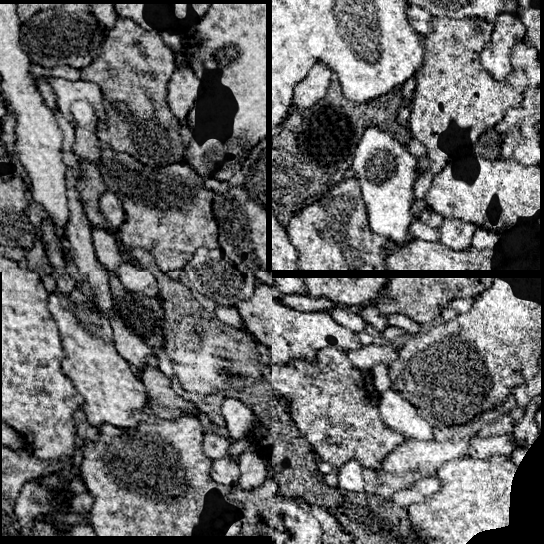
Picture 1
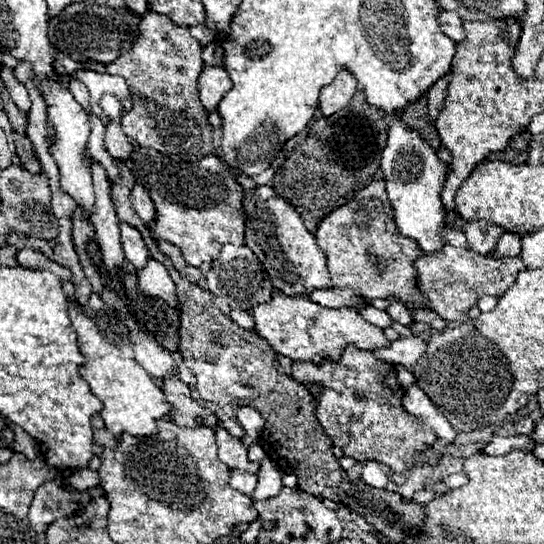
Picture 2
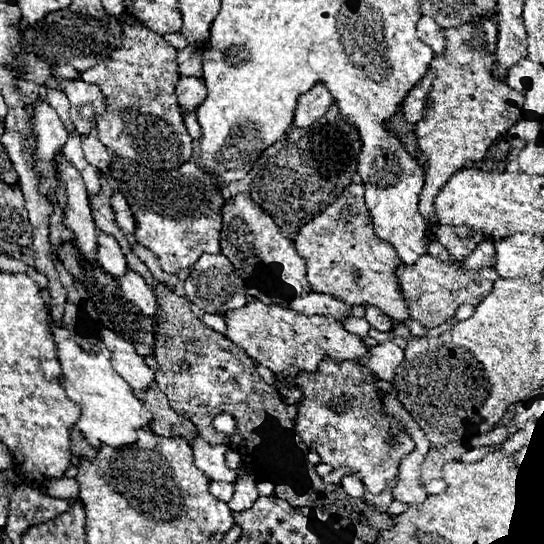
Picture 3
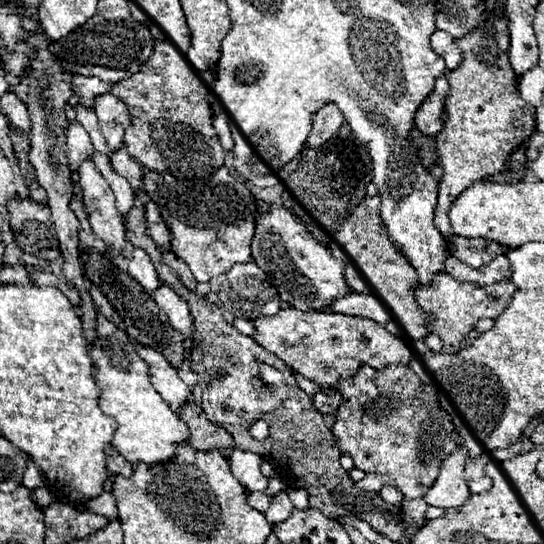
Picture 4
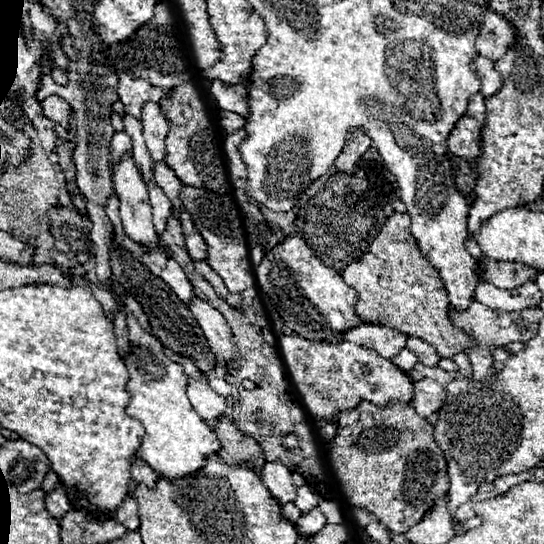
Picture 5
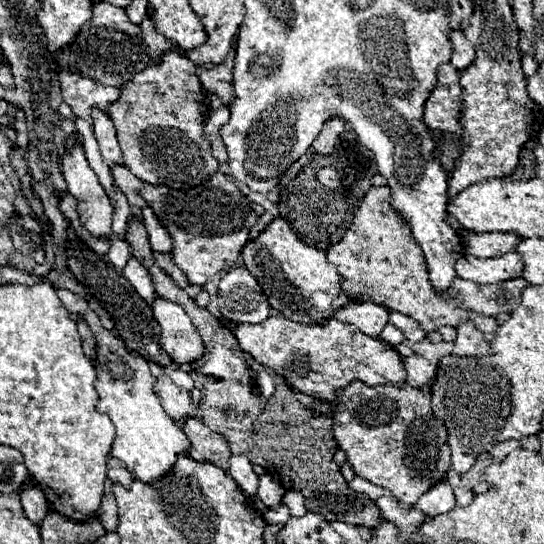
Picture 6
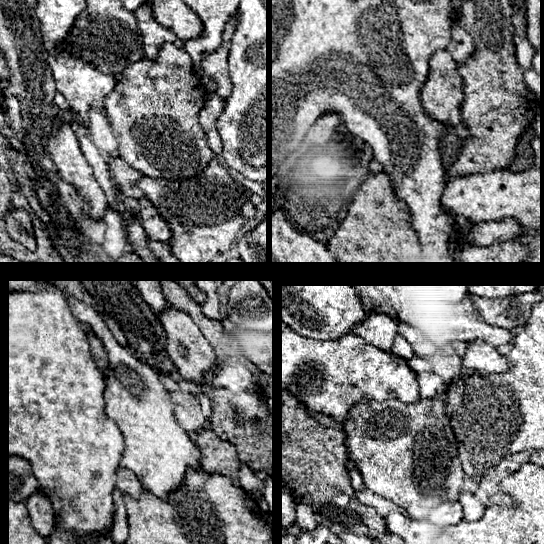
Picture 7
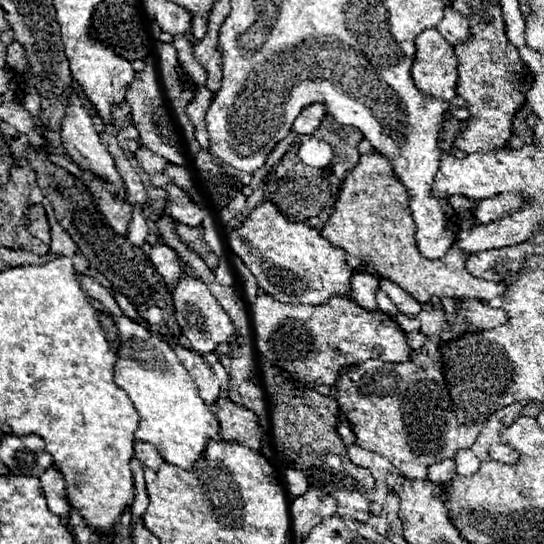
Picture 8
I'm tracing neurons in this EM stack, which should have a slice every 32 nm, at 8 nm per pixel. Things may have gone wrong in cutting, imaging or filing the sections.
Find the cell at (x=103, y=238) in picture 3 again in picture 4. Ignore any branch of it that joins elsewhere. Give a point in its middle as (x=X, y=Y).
(x=141, y=267)

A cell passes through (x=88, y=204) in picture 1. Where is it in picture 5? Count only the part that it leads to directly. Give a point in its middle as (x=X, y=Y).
(x=271, y=398)

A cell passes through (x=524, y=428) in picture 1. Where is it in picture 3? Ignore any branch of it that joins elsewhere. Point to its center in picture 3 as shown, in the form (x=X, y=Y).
(x=496, y=526)

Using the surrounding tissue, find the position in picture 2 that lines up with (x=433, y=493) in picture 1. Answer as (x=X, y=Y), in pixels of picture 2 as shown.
(x=453, y=490)

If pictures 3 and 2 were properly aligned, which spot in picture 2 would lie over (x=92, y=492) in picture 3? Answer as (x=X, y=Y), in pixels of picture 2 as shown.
(x=116, y=485)

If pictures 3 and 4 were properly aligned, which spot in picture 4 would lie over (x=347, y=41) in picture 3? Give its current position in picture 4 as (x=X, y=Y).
(x=359, y=55)

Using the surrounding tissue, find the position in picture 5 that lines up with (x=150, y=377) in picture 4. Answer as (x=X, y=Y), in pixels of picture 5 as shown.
(x=182, y=384)

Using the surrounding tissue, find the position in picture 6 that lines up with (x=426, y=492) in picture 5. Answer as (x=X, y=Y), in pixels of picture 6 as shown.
(x=429, y=462)

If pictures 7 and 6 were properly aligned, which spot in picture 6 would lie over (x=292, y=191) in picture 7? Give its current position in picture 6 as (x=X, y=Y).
(x=296, y=202)

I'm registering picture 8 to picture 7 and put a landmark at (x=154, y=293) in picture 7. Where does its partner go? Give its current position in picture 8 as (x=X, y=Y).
(x=164, y=261)

